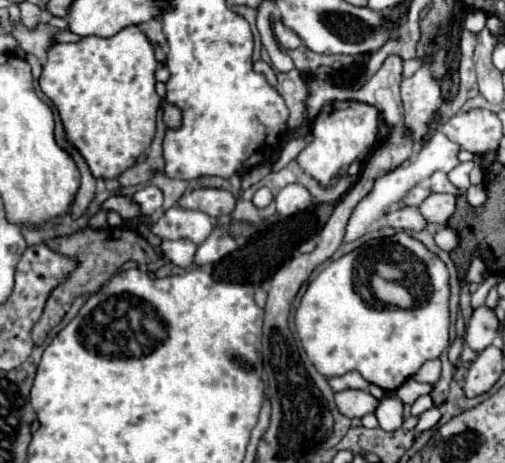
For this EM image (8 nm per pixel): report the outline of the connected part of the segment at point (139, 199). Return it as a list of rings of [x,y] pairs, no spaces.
[[[143,186],[139,188],[133,198],[131,198],[135,204],[139,204],[139,210],[141,210],[141,216],[151,216],[155,210],[161,208],[163,204],[163,192],[155,186]]]

